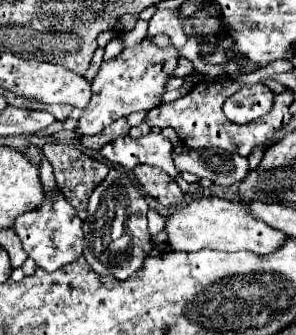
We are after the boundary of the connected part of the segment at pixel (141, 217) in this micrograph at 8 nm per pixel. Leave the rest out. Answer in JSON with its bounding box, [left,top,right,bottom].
[83,166,153,280]

